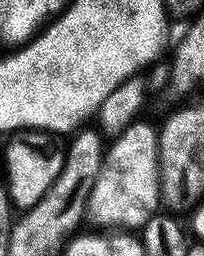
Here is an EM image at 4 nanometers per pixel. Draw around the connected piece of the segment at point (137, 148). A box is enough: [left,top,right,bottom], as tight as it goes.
[86,119,162,231]

